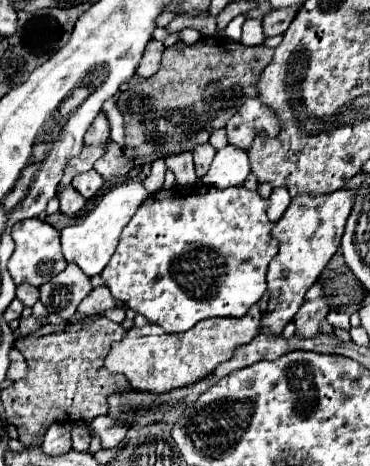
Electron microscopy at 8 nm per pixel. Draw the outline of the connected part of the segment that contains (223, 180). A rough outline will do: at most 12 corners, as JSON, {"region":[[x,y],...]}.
{"region":[[233,145],[217,151],[203,183],[243,185],[251,165]]}

